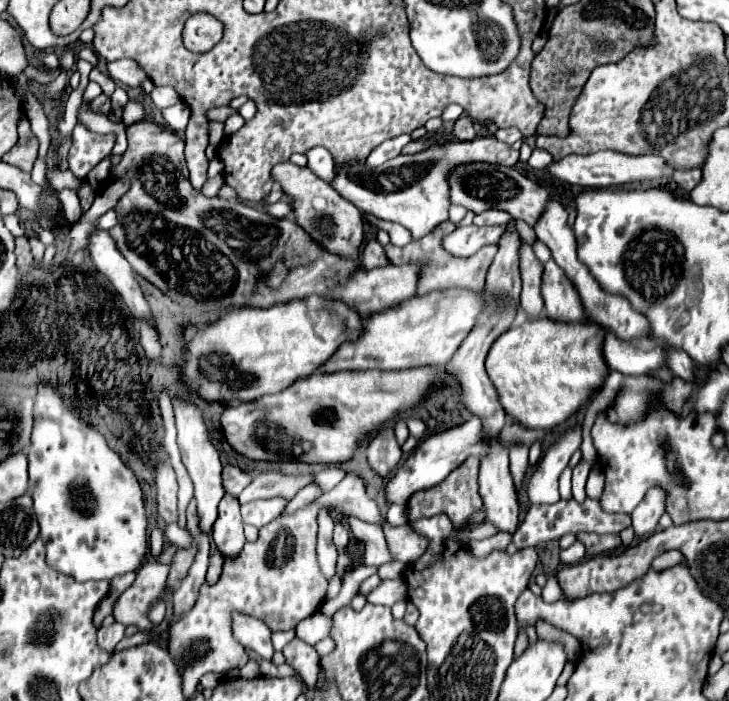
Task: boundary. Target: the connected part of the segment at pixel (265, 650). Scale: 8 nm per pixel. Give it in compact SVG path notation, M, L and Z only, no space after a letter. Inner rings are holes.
M234 613L234 637L248 649L252 649L256 655L260 655L262 659L270 661L274 655L274 647L272 647L272 631L266 627L264 621L254 619L254 617L246 617L240 613Z

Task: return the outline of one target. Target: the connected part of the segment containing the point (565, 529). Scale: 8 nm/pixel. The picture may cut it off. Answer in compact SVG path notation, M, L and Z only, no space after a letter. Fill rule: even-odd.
M586 497L582 503L578 503L576 499L568 499L568 501L560 499L552 505L530 503L524 521L518 525L518 529L514 533L514 545L524 549L524 547L536 547L540 543L548 543L552 539L560 539L566 533L586 531L586 533L596 533L596 535L610 535L610 533L620 533L626 527L630 527L630 517L628 515L604 513L596 499Z

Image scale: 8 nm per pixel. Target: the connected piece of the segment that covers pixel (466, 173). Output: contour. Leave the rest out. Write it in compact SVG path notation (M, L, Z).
M482 161L458 165L456 169L452 169L452 177L448 177L448 183L454 205L462 205L474 213L482 213L486 209L502 209L508 211L512 217L524 219L528 225L534 225L538 221L548 201L546 189L520 175L516 169L502 165L488 165Z

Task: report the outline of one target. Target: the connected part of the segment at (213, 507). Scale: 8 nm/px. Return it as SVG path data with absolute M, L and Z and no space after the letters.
M176 397L174 399L174 415L176 415L176 429L178 429L178 447L182 455L182 463L194 483L194 499L198 501L198 517L200 517L200 527L202 531L210 533L212 525L218 517L218 503L224 497L224 487L222 487L222 463L218 449L210 441L208 427L202 421L200 409L188 401L186 397Z

